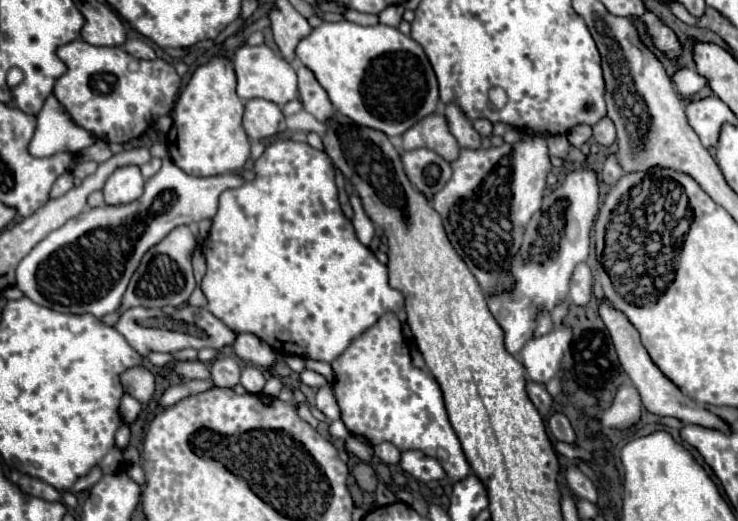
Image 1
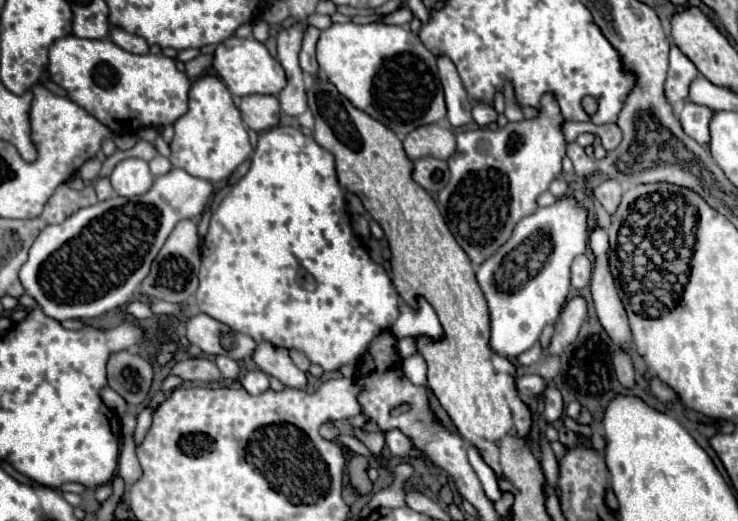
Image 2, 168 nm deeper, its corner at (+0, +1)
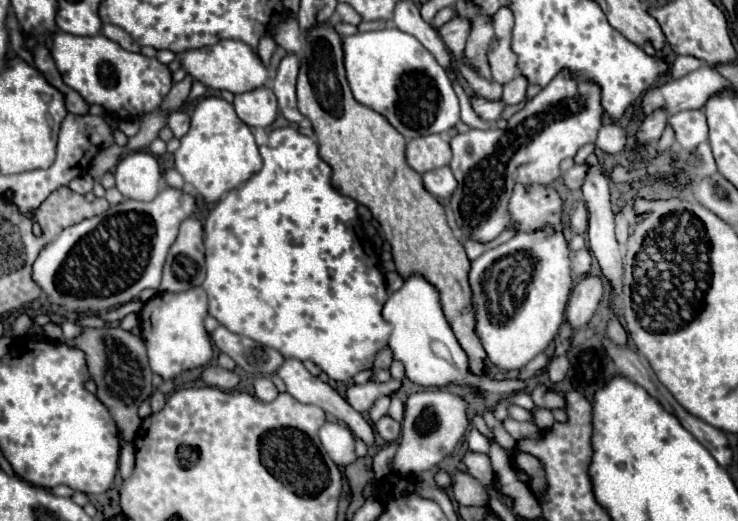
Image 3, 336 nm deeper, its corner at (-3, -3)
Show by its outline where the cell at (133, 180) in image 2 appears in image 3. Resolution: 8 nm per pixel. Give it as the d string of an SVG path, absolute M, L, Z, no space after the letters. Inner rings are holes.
M142 150L122 158L114 170L116 188L132 200L152 200L160 190L162 172L154 154Z

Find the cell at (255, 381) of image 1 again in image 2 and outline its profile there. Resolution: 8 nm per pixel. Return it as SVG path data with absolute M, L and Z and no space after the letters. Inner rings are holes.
M251 370L245 374L241 384L249 394L261 394L261 392L269 390L269 376L261 370Z

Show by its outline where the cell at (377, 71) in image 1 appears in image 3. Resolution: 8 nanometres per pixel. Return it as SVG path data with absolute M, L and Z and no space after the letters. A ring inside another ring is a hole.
M398 28L360 32L344 38L344 64L354 98L386 116L406 140L442 134L460 120L458 96L446 70L414 36Z

